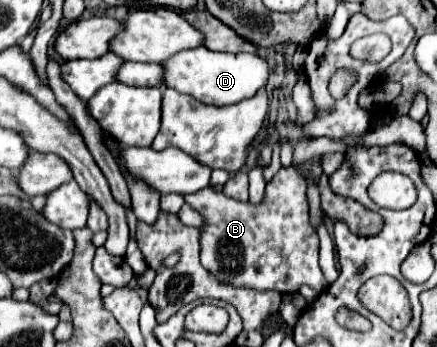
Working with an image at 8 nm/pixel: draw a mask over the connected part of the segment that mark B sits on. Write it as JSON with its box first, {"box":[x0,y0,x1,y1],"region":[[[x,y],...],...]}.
{"box":[182,137,346,293],"region":[[[304,137],[294,147],[294,161],[290,167],[282,167],[266,185],[266,195],[260,205],[242,203],[226,197],[212,187],[204,187],[196,193],[182,195],[184,203],[204,215],[202,265],[232,285],[244,285],[258,291],[274,289],[280,293],[298,291],[300,285],[312,287],[322,293],[328,283],[318,267],[318,235],[308,221],[306,181],[300,175],[300,165],[320,157],[324,153],[344,153],[346,143],[332,141],[328,137]]]}

